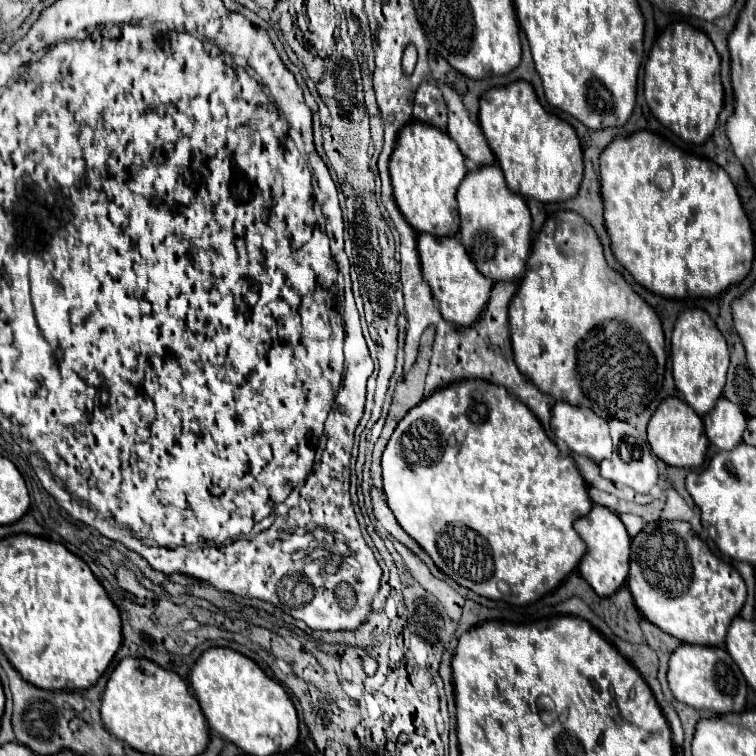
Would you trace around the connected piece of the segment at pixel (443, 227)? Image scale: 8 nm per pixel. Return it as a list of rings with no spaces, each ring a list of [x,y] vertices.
[[[416,120],[408,122],[400,130],[390,158],[390,176],[396,204],[416,232],[428,232],[436,236],[454,236],[458,232],[460,216],[456,206],[456,190],[466,172],[464,156],[446,132]]]

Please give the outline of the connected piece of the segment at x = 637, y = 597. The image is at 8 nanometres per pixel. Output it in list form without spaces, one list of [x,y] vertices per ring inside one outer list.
[[[688,522],[646,524],[644,530],[632,538],[628,590],[632,592],[638,610],[648,622],[682,642],[700,646],[720,646],[726,638],[728,624],[740,614],[746,602],[746,584],[738,570],[712,554],[712,550],[694,534]]]

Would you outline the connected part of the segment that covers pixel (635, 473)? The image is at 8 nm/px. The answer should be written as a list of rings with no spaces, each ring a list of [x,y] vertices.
[[[610,420],[610,436],[614,442],[614,454],[612,458],[600,462],[602,476],[612,480],[614,484],[624,484],[640,494],[648,494],[658,480],[658,468],[652,458],[648,440],[642,438],[642,434],[630,422],[620,422],[620,420]]]

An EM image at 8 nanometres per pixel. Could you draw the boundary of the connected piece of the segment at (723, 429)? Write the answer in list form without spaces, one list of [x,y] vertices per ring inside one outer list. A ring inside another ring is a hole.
[[[722,396],[702,420],[708,440],[720,450],[732,450],[742,442],[748,418],[734,402]]]

